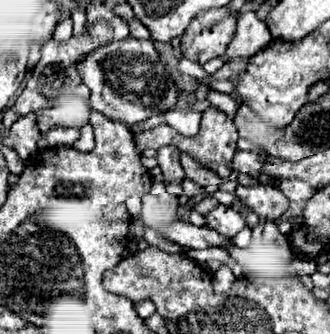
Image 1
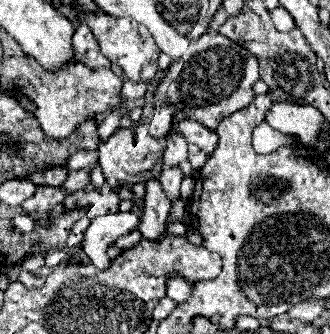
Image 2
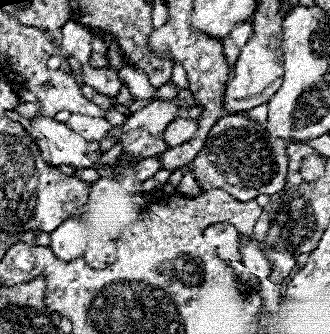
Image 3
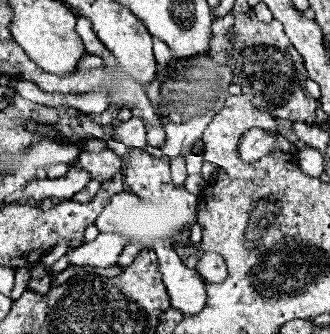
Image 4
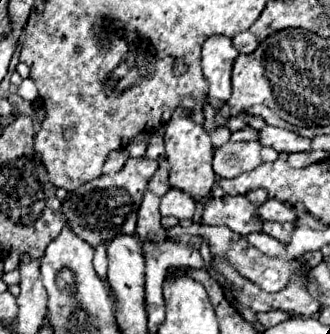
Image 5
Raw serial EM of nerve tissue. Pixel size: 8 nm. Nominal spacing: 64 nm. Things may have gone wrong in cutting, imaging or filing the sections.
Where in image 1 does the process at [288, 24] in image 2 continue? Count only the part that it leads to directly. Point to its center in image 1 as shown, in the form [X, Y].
[62, 31]

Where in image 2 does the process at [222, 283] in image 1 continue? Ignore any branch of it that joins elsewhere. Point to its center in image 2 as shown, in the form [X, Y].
[103, 232]

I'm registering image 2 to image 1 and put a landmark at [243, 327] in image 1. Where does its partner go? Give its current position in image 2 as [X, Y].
[79, 313]

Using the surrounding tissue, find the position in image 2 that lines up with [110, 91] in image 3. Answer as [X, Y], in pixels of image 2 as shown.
[75, 184]

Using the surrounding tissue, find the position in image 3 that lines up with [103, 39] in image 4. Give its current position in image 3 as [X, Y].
[244, 58]

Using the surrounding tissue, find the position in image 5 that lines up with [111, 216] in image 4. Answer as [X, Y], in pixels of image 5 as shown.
[245, 160]

